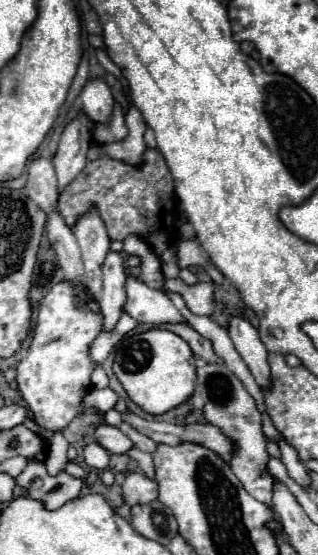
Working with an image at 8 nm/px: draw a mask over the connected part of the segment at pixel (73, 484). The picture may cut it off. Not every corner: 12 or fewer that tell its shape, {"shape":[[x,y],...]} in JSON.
{"shape":[[30,462],[16,478],[30,498],[58,510],[80,496],[84,480],[50,476]]}

